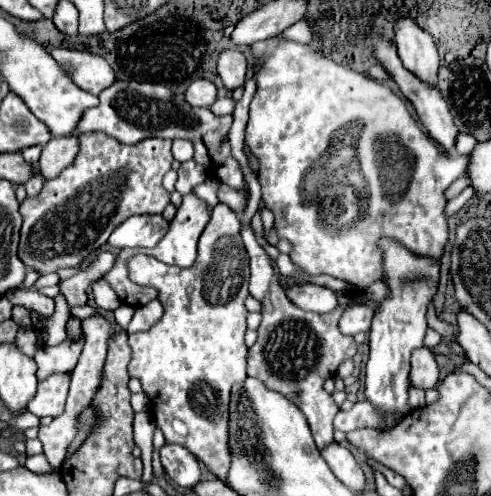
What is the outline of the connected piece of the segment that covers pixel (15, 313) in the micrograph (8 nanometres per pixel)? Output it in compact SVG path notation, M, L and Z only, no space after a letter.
M15 306L12 310L12 318L20 327L27 327L30 323L31 312L24 307Z

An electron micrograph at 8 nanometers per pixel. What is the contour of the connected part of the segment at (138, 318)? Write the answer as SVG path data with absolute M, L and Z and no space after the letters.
M154 299L154 301L150 301L150 303L142 305L142 307L138 307L138 309L134 311L132 321L130 321L128 333L136 333L136 331L146 331L146 329L150 329L154 323L160 321L162 315L164 315L164 309L162 309L162 305L160 305L158 299Z

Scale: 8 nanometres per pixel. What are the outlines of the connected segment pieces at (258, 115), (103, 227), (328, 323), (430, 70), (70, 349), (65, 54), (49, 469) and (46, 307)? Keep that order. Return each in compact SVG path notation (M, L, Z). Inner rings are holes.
M276 35L276 39L268 39L268 43L256 43L252 49L254 57L254 77L256 77L256 93L250 103L250 119L246 125L246 143L252 149L252 153L260 159L260 175L258 181L262 185L262 199L266 207L276 215L276 231L280 237L288 239L294 245L294 251L290 253L292 261L306 271L306 275L332 275L346 283L350 283L350 293L364 293L372 283L384 281L384 269L382 269L382 253L376 245L380 237L394 237L402 241L410 251L416 251L418 255L428 257L442 257L444 245L448 241L448 221L444 215L444 191L454 183L458 177L464 175L464 167L468 165L466 155L456 153L442 153L438 151L436 143L418 127L414 117L410 115L406 101L402 97L392 93L384 83L372 81L356 71L352 71L346 65L340 65L332 59L328 59L324 53L314 51L310 45L300 45L296 41L286 41L282 35Z
M88 131L80 135L80 155L70 167L66 167L56 179L44 183L44 191L20 205L20 215L24 217L20 231L20 259L36 269L38 273L50 273L60 267L76 267L96 249L100 249L110 233L128 217L142 213L162 213L170 203L170 193L162 187L162 177L170 171L172 163L172 141L166 139L144 139L136 145L124 145L102 131Z
M242 225L242 241L250 257L250 295L262 303L262 323L258 327L258 341L248 349L248 375L264 381L270 389L280 391L288 397L300 411L306 415L312 429L316 447L322 449L334 441L332 419L340 411L332 395L322 389L328 377L334 377L338 365L346 357L356 355L356 341L348 335L342 335L338 329L338 319L342 307L326 315L312 311L302 311L286 297L280 279L274 273L274 263L270 255L260 247L254 237L254 231L248 225Z
M402 15L394 23L394 41L398 55L408 71L418 79L436 85L438 81L438 51L430 33L426 33L414 19Z
M68 331L68 341L60 343L56 347L40 347L34 355L38 363L38 379L48 379L48 375L70 371L80 357L84 345L84 333L72 333Z
M66 47L54 49L52 55L64 67L64 71L74 79L74 83L92 95L100 95L100 91L104 91L116 81L114 69L100 55Z
M34 455L34 457L28 457L26 459L26 463L24 463L30 471L34 471L34 473L56 473L58 469L54 469L50 463L48 463L48 459L44 457L44 455Z
M16 289L12 293L8 293L8 299L12 305L24 305L32 311L38 311L42 317L50 317L54 313L54 299L38 293L38 291L24 291L24 289Z

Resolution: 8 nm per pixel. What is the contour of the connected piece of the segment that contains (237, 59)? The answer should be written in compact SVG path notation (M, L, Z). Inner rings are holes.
M228 49L222 51L218 57L218 75L222 77L224 85L234 91L238 85L244 83L244 75L246 75L246 57L236 51L236 49Z

